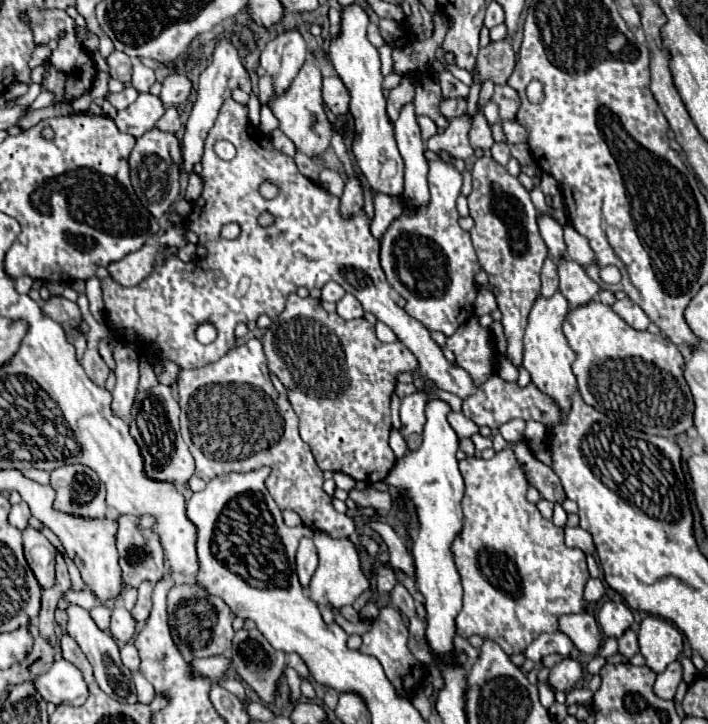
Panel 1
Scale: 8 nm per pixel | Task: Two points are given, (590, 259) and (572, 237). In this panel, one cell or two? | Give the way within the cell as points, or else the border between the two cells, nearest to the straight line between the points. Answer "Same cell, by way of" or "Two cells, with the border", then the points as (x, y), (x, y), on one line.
Same cell, by way of (583, 248)

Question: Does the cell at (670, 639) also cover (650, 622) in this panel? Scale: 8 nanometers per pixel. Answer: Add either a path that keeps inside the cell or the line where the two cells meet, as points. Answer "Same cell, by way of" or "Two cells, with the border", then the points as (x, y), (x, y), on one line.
Same cell, by way of (667, 640), (662, 626)

